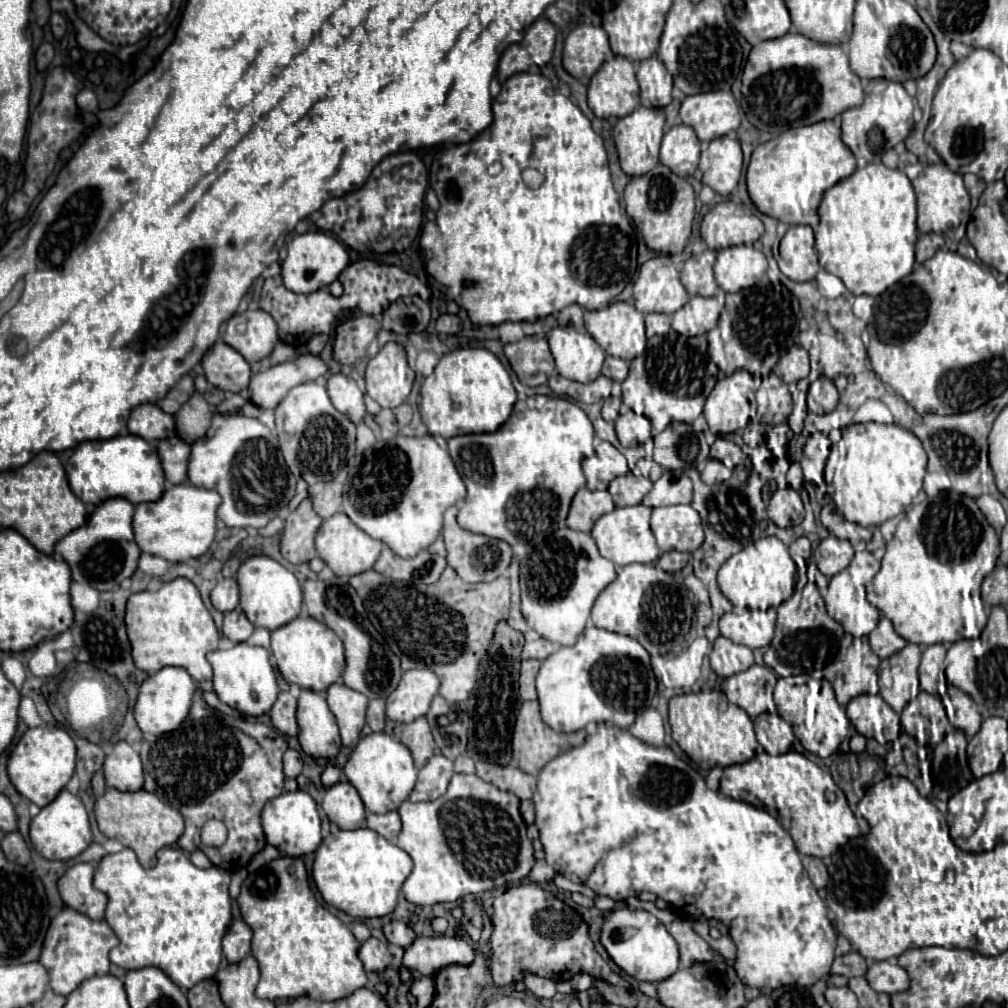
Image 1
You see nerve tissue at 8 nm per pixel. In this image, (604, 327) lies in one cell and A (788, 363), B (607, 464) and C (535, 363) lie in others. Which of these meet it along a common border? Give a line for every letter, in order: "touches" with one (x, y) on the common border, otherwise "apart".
A: apart
B: apart
C: apart

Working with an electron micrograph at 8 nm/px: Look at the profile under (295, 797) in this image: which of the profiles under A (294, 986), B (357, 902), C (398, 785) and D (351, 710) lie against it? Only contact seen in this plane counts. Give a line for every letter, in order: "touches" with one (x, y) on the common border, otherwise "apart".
A: touches (291, 855)
B: touches (319, 843)
C: apart
D: apart

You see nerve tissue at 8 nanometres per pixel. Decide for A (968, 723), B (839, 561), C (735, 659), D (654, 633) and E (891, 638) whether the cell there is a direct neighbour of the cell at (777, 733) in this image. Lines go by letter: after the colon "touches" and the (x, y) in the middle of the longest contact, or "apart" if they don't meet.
A: apart
B: apart
C: apart
D: apart
E: apart

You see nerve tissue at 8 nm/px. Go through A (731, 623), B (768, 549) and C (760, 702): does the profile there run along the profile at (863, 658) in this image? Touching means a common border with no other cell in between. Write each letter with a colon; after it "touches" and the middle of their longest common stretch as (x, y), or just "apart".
A: touches (774, 629)
B: touches (785, 601)
C: touches (771, 669)

